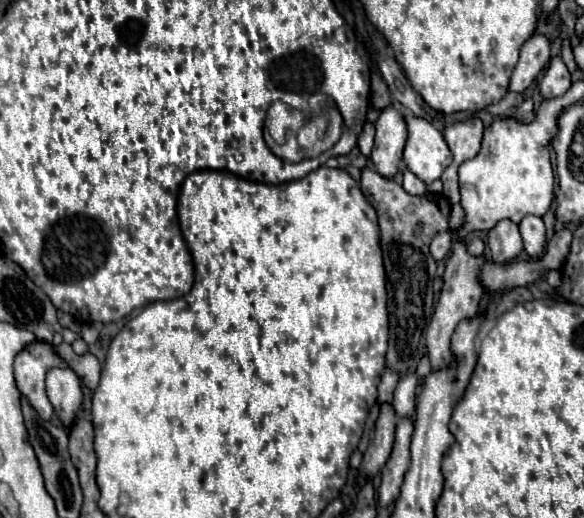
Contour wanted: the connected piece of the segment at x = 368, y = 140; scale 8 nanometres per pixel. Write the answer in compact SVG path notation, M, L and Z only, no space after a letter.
M366 122L364 124L364 129L358 137L357 145L360 149L360 152L369 157L372 149L374 148L374 139L375 139L375 127L373 124Z

